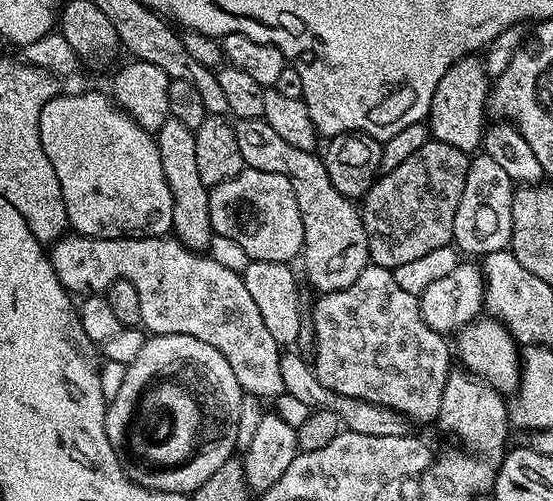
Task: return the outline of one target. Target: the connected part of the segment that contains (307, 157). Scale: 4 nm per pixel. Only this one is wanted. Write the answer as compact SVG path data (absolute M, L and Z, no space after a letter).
M261 117L237 119L233 128L245 168L283 173L288 183L292 183L292 195L296 195L296 207L300 207L300 223L304 223L300 262L306 268L307 279L318 288L317 292L340 291L356 283L360 271L371 264L368 235L359 206L332 185L321 156L308 149L292 147L292 143L287 143Z

